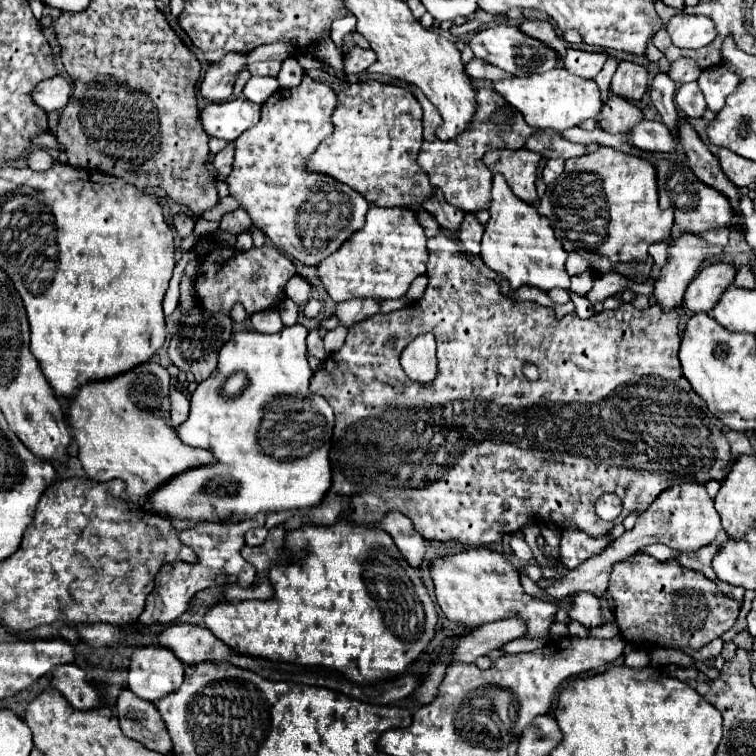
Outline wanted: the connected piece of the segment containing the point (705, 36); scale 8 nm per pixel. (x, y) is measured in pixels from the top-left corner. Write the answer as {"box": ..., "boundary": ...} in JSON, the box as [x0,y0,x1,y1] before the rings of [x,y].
{"box":[666,13,716,49],"boundary":[[[678,13],[668,21],[666,31],[672,43],[684,49],[700,49],[712,43],[716,37],[716,27],[706,15]]]}

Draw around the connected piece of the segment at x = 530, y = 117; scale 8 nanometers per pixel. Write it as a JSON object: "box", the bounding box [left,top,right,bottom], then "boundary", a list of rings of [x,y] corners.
{"box":[494,67,602,129],"boundary":[[[556,67],[546,73],[532,73],[526,77],[510,77],[496,81],[494,91],[500,93],[514,109],[518,109],[524,115],[524,121],[534,129],[570,129],[578,125],[584,119],[596,117],[602,109],[600,91],[598,85],[590,79],[582,79],[578,75],[572,75],[564,67]]]}

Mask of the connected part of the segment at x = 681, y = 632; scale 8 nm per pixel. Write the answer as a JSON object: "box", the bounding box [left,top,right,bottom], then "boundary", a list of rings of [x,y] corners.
{"box":[608,553,740,649],"boundary":[[[636,553],[612,567],[608,593],[614,599],[614,617],[622,637],[636,645],[664,643],[700,649],[728,631],[740,613],[740,603],[720,593],[702,573],[688,571],[676,561],[662,563],[646,553]]]}

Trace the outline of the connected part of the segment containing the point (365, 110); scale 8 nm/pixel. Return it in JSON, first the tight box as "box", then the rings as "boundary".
{"box":[306,81,434,207],"boundary":[[[360,81],[336,91],[336,97],[338,103],[332,115],[334,133],[318,145],[314,155],[310,155],[310,159],[306,161],[306,169],[334,177],[378,207],[408,207],[420,205],[424,199],[428,199],[434,187],[430,185],[428,175],[416,163],[422,147],[422,109],[418,107],[418,101],[412,97],[412,93],[396,85]]]}

